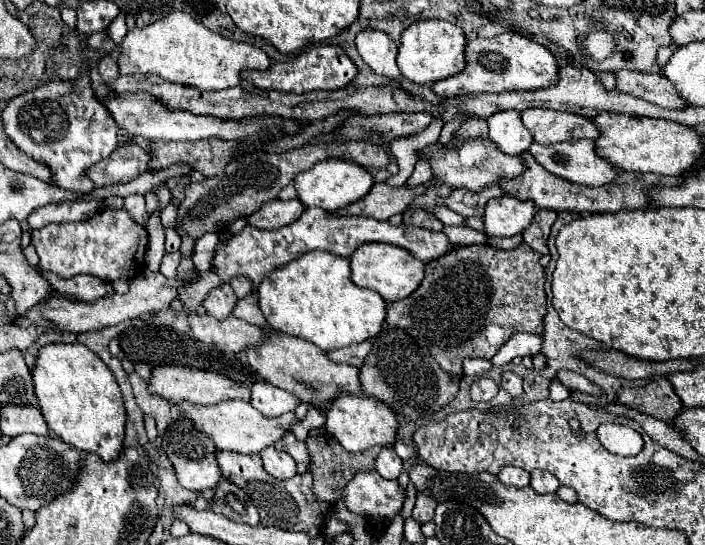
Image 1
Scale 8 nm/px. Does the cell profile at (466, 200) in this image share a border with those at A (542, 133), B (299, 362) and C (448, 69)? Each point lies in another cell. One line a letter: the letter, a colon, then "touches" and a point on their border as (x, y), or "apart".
A: apart
B: apart
C: apart

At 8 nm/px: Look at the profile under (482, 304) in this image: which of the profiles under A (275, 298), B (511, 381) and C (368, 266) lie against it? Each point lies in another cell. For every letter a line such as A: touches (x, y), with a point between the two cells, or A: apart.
A: touches (386, 314)
B: apart
C: touches (415, 289)

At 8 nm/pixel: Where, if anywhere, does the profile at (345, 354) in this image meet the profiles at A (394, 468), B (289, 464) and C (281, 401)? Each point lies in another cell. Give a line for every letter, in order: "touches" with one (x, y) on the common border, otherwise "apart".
A: apart
B: apart
C: apart

